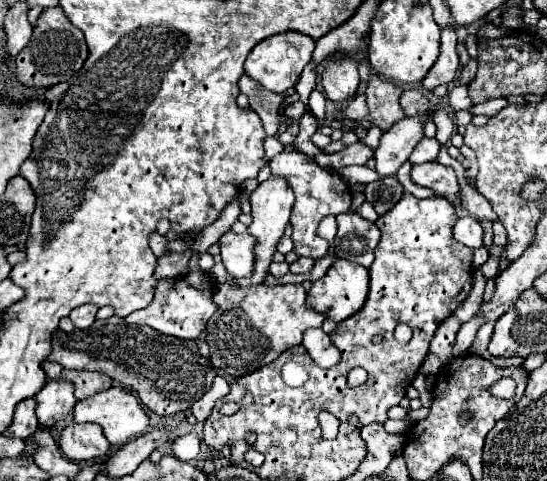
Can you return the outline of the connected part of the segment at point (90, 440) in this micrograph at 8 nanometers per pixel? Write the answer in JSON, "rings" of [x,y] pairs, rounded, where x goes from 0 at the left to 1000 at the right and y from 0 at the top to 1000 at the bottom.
{"rings":[[[121,879],[110,904],[110,933],[135,958],[186,954],[201,938],[201,921],[190,909],[186,888],[172,879]]]}

